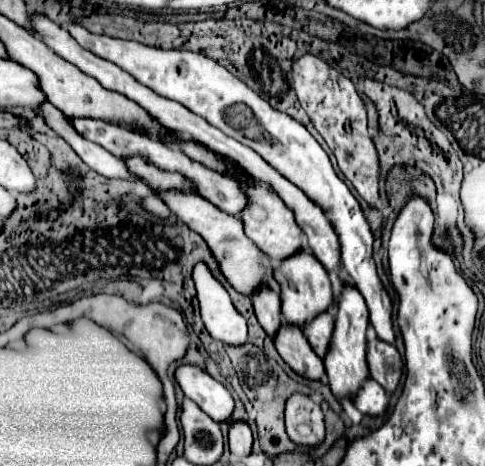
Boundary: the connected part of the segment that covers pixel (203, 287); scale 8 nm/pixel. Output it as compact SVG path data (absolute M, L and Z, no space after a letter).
M204 263L194 267L194 283L200 301L200 315L206 331L220 343L240 347L246 345L246 319L234 309L230 295L218 283Z

